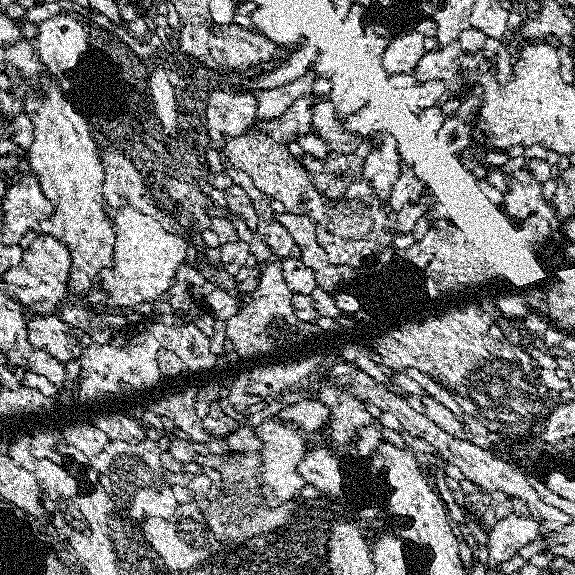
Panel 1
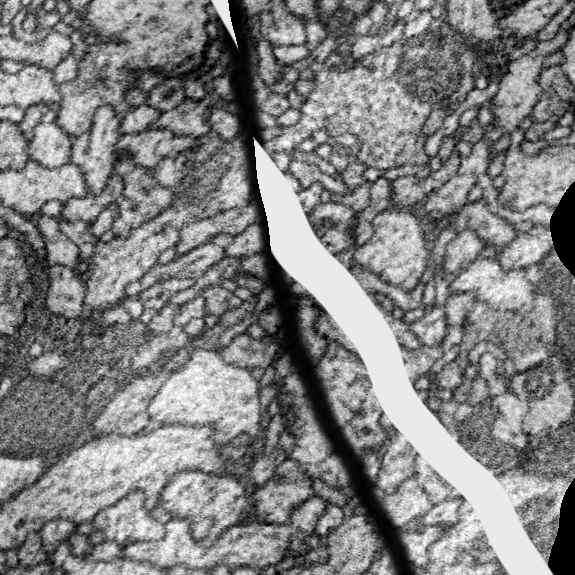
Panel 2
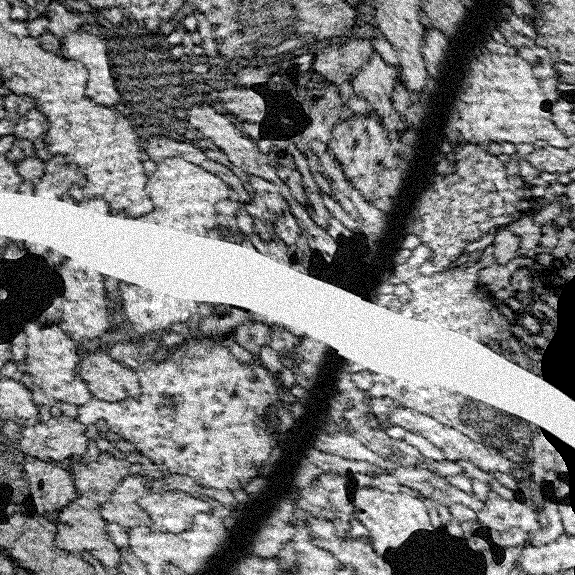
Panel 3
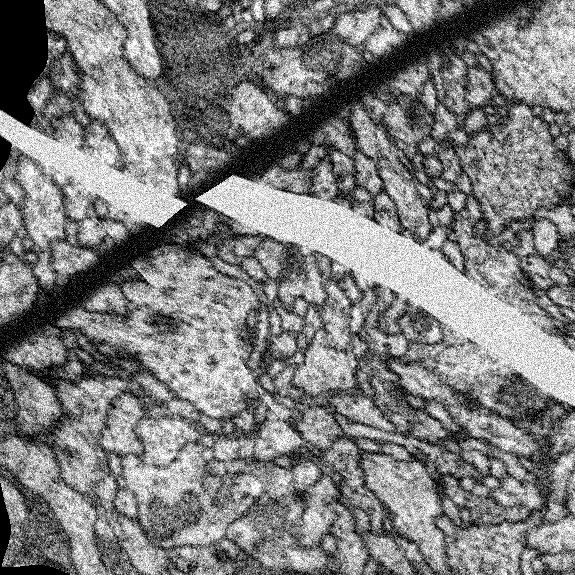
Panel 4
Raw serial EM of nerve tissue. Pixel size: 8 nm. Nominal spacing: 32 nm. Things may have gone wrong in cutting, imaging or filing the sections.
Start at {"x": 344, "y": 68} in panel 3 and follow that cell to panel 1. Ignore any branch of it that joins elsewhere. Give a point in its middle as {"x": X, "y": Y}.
{"x": 272, "y": 103}

